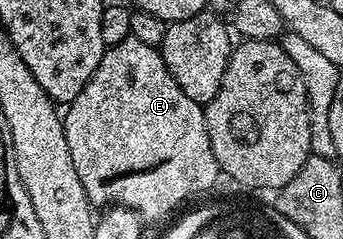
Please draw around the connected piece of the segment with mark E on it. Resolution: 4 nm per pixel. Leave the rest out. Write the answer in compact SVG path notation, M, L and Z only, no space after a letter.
M127 37L121 43L104 48L101 63L97 63L97 71L93 71L89 83L85 83L81 95L77 95L77 99L73 99L71 104L66 106L62 119L65 143L69 143L69 155L73 155L73 167L77 167L77 175L87 192L87 200L92 203L104 201L104 206L107 207L123 206L131 209L144 222L165 220L178 205L185 204L190 197L199 197L202 193L209 192L214 187L215 180L221 177L221 170L213 155L213 147L209 139L207 114L204 106L189 99L189 95L185 95L185 91L181 91L181 87L177 87L173 75L169 75L169 67L165 67L162 52L154 45L141 43L141 39L136 37Z

